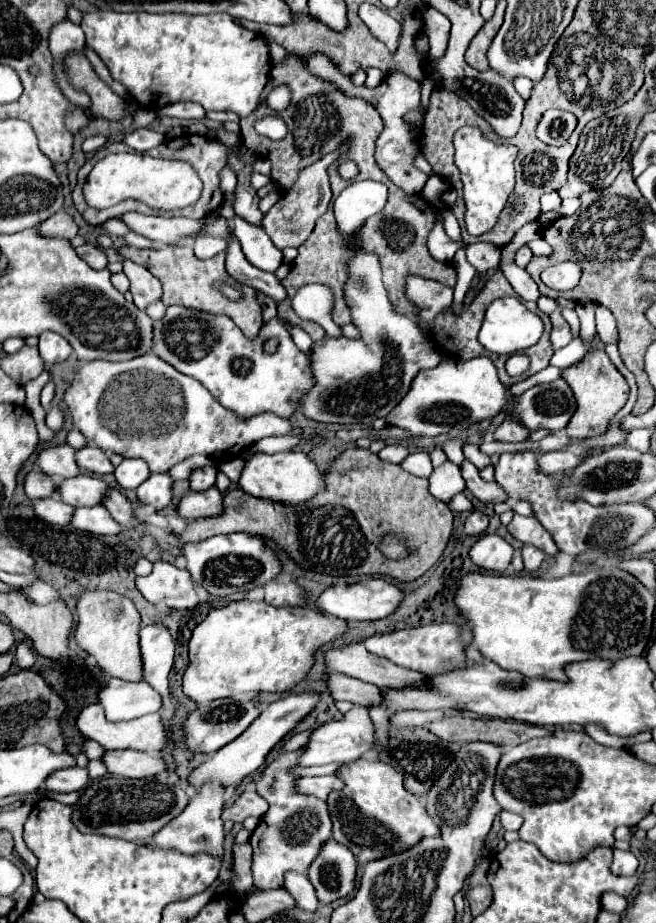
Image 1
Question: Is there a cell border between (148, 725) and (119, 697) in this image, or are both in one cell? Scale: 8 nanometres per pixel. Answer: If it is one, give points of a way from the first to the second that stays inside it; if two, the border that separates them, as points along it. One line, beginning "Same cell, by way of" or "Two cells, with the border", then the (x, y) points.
Two cells, with the border (97, 702), (100, 703), (100, 705), (102, 705), (102, 707), (104, 708), (105, 716), (110, 721), (113, 722), (129, 721), (152, 713), (162, 713)

